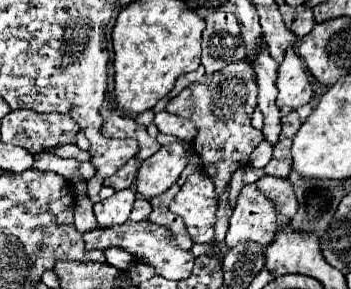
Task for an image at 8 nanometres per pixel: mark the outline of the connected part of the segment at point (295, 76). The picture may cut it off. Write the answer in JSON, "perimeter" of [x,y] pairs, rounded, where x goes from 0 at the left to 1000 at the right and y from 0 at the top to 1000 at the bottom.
{"perimeter":[[[840,170],[818,176],[806,218],[795,225],[789,308],[795,308],[795,329],[789,329],[795,370],[846,377],[886,349],[892,308],[886,308],[886,287],[875,273],[875,253],[869,253],[863,218],[846,197]]]}

